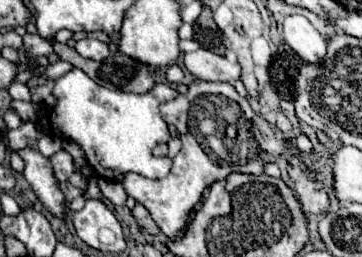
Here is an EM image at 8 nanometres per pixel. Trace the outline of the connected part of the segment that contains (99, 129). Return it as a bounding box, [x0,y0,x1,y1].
[37,68,177,180]

